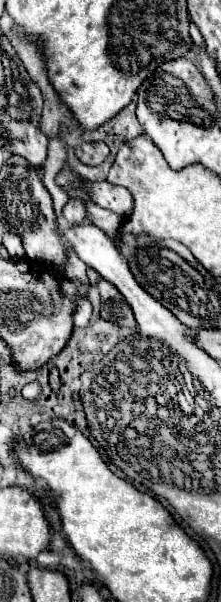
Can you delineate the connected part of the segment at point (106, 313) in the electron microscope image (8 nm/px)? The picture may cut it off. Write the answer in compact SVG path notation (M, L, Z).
M88 268L88 278L90 280L100 280L98 282L98 290L102 296L102 310L100 316L108 322L126 326L130 330L136 330L136 320L132 314L130 304L126 302L126 298L116 290L116 286L108 284L104 278L100 278L100 274L96 274L92 268Z

